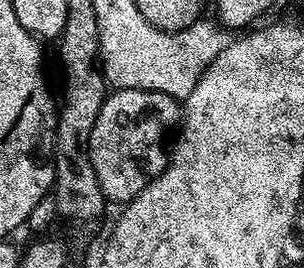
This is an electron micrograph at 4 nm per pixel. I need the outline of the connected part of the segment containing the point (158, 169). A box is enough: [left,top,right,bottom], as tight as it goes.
[86,88,180,206]

